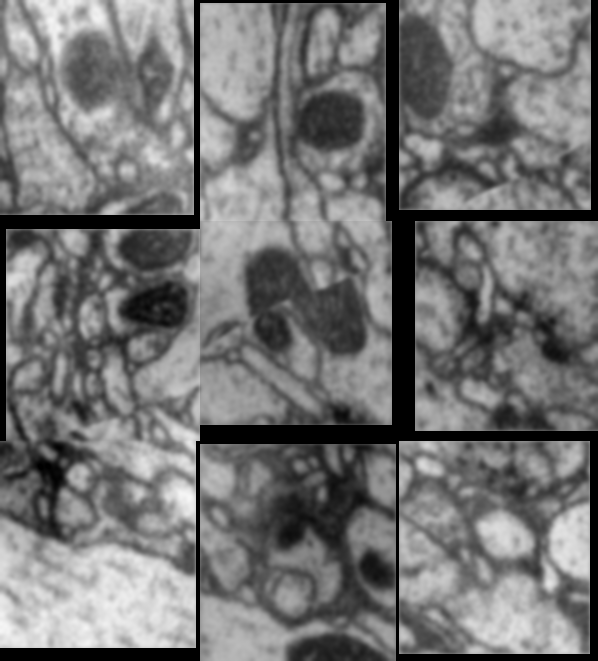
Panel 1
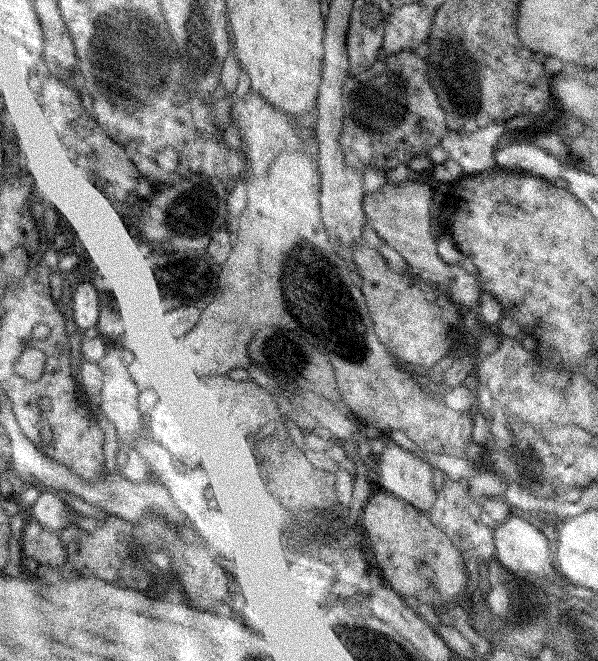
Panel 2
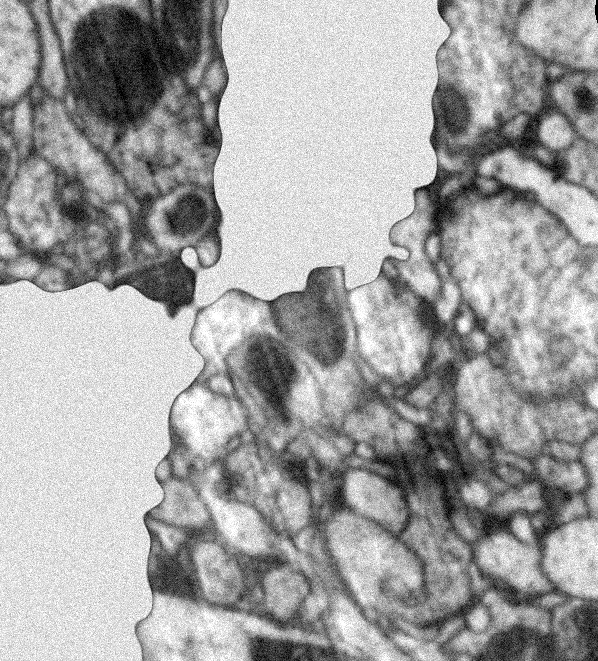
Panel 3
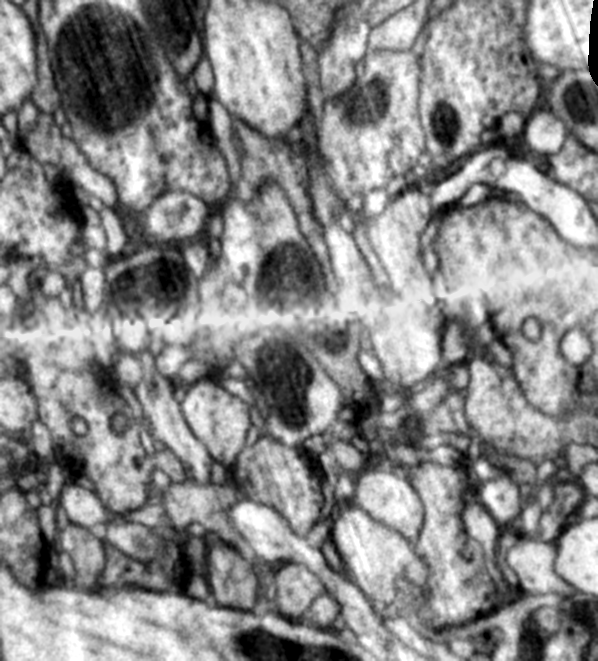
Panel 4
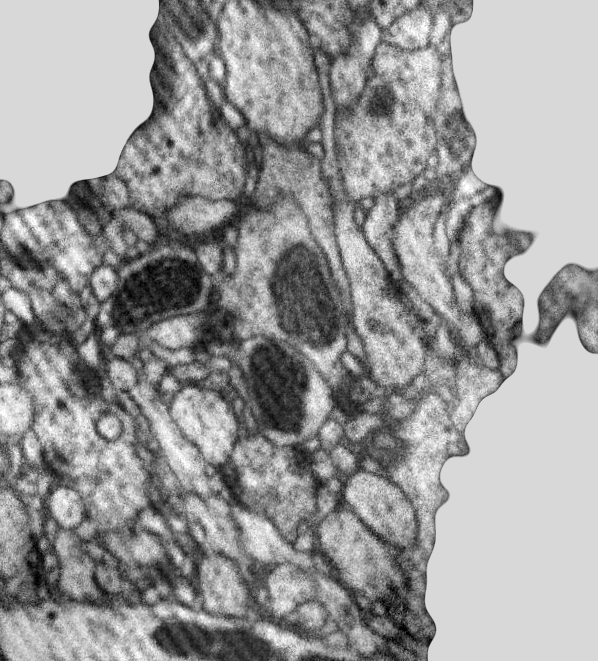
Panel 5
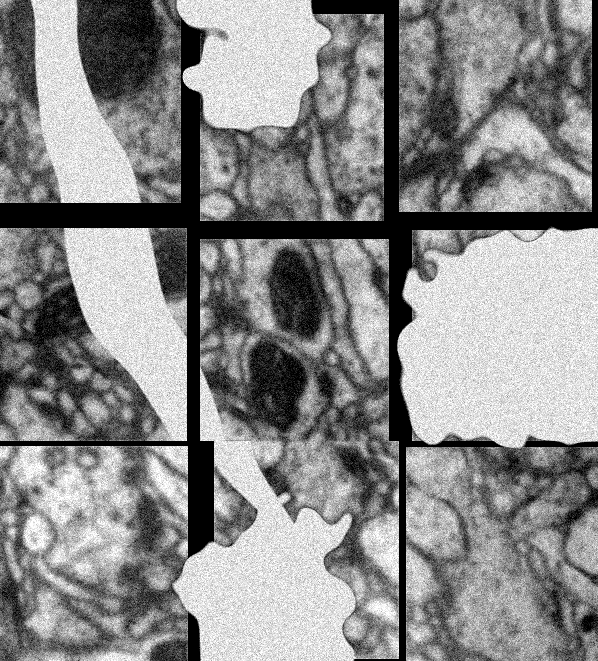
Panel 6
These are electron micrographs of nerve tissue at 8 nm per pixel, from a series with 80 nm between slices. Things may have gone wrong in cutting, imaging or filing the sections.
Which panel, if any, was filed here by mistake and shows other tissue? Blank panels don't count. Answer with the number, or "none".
none

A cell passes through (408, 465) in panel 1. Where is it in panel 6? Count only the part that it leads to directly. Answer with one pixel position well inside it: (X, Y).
(431, 524)

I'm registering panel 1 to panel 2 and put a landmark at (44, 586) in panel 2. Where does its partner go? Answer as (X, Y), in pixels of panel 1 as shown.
(78, 554)

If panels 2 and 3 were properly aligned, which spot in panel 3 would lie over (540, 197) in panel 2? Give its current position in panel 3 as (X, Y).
(515, 209)

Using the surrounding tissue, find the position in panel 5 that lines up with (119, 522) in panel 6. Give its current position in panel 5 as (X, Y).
(137, 495)

